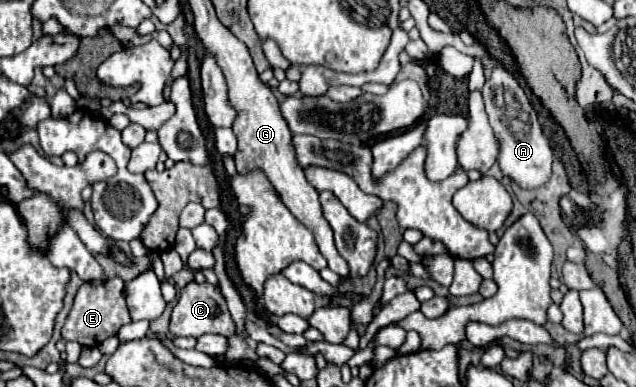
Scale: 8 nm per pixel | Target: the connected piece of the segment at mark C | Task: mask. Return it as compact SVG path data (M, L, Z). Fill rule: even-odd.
M187 282L177 296L177 302L173 304L171 320L169 320L169 332L173 336L201 336L201 334L221 334L225 338L231 338L235 334L235 324L231 320L231 314L227 310L227 302L219 288L211 282Z

